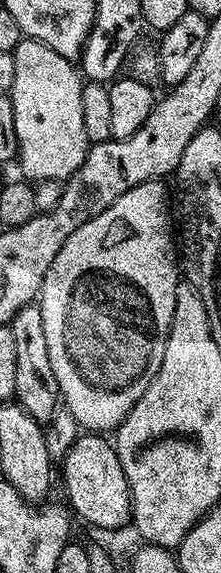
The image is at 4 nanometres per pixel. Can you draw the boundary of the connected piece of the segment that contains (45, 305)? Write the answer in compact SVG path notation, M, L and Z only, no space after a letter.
M161 180L144 182L135 188L131 188L127 192L123 192L123 196L119 196L119 200L115 200L115 204L111 204L103 212L99 212L99 216L95 216L91 220L87 220L79 228L75 228L75 232L71 232L71 236L67 236L67 240L63 244L63 248L59 248L59 256L55 256L55 260L51 260L51 268L47 268L47 276L41 285L41 293L39 295L39 305L43 314L43 333L47 336L47 356L51 358L51 369L55 372L55 380L57 381L57 389L59 391L60 401L63 406L69 409L69 414L78 422L79 425L85 426L89 432L113 432L121 425L121 421L131 412L131 408L135 408L135 404L139 400L139 396L143 396L143 392L147 392L147 384L151 384L151 380L155 380L155 372L159 372L159 364L163 364L163 348L167 348L167 336L171 332L171 316L175 316L175 292L177 291L177 283L179 281L179 262L175 257L175 222L169 219L169 194L165 191L166 183Z

